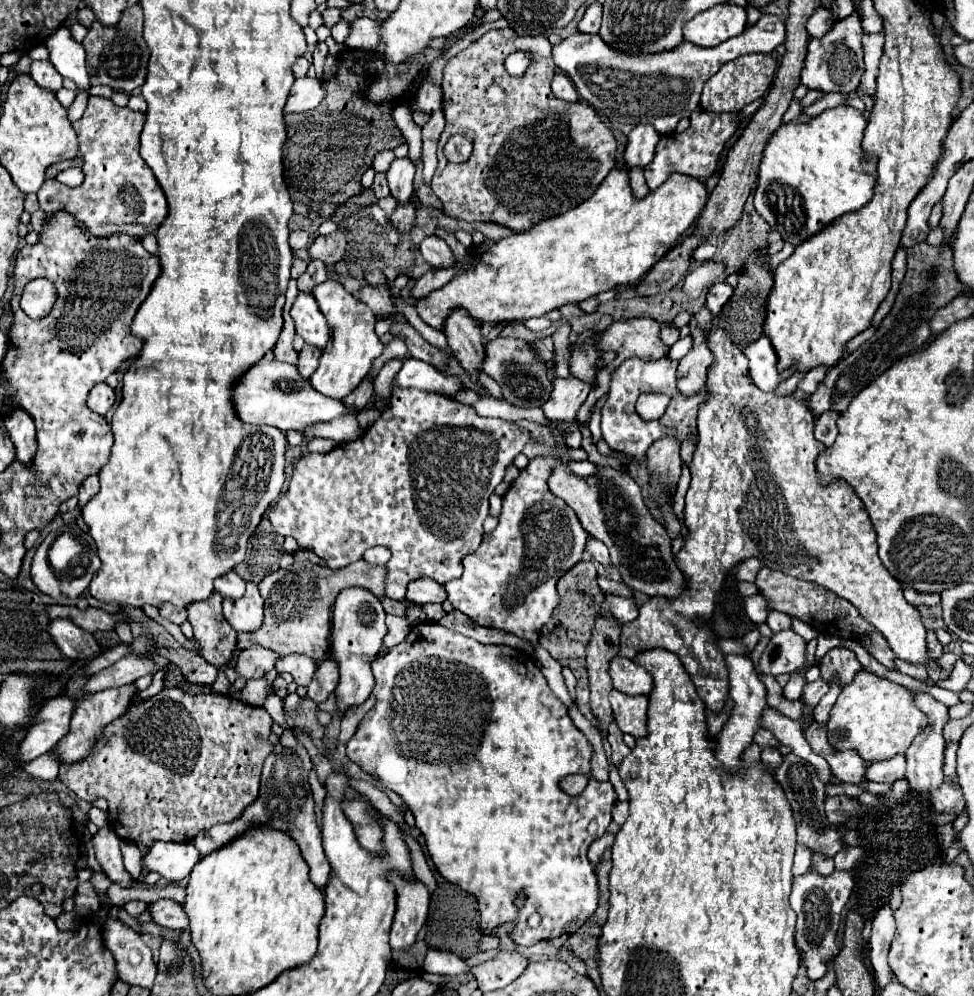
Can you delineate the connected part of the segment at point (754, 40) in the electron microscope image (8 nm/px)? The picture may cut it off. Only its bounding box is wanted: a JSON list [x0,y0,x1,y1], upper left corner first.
[552,16,784,136]

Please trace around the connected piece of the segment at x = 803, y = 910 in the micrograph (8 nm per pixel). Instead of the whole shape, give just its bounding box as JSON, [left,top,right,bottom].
[790,870,854,980]

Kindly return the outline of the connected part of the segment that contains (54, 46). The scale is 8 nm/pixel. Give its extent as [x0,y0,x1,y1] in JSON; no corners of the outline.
[46,28,90,92]

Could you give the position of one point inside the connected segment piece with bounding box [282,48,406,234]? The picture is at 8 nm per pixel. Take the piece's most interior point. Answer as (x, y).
(328, 149)

